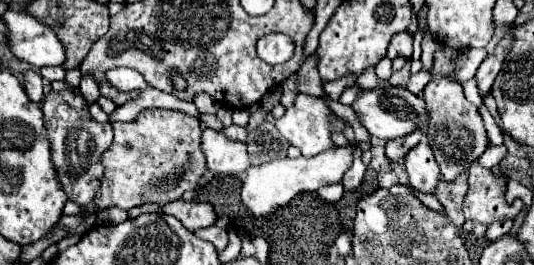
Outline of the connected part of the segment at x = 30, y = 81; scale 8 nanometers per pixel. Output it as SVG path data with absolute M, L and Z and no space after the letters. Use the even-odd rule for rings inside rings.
M25 72L25 84L23 84L27 96L33 102L41 102L43 100L43 92L41 92L41 76L35 72Z

